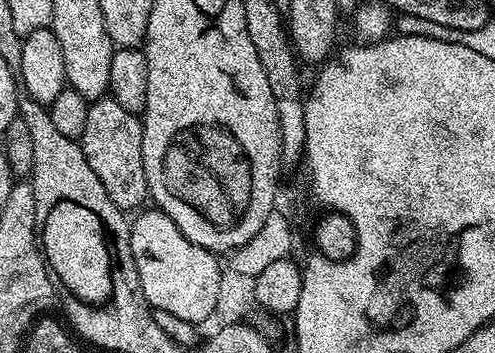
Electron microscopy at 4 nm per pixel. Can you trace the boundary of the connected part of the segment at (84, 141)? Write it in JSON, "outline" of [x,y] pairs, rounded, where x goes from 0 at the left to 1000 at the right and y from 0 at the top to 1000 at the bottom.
{"outline":[[[220,272],[188,280],[176,312],[178,340],[172,343],[162,411],[178,453],[178,476],[194,487],[194,510],[210,521],[210,544],[218,544],[226,578],[234,578],[248,601],[277,598],[289,581],[285,572],[299,561],[287,428],[287,337],[259,317],[259,306],[234,295],[234,283]]]}

